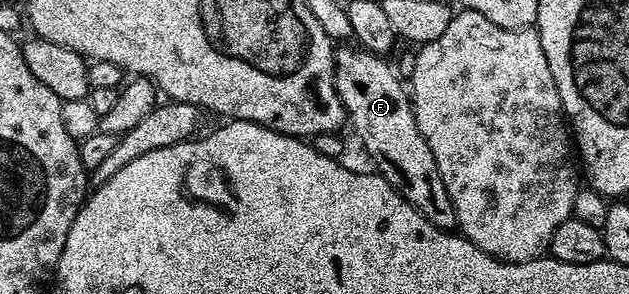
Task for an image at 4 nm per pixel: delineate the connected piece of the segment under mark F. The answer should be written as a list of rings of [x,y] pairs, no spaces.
[[[342,45],[335,50],[334,88],[346,110],[349,130],[354,130],[355,137],[362,142],[363,149],[378,166],[375,167],[377,174],[385,177],[392,189],[400,192],[425,219],[432,221],[432,225],[454,231],[458,225],[456,209],[452,205],[452,197],[448,197],[448,189],[444,189],[440,169],[436,169],[436,157],[432,157],[432,149],[428,149],[428,141],[424,141],[420,125],[416,125],[414,105],[403,80],[402,83],[398,80],[397,73],[386,62],[383,56],[373,55],[357,45]]]

